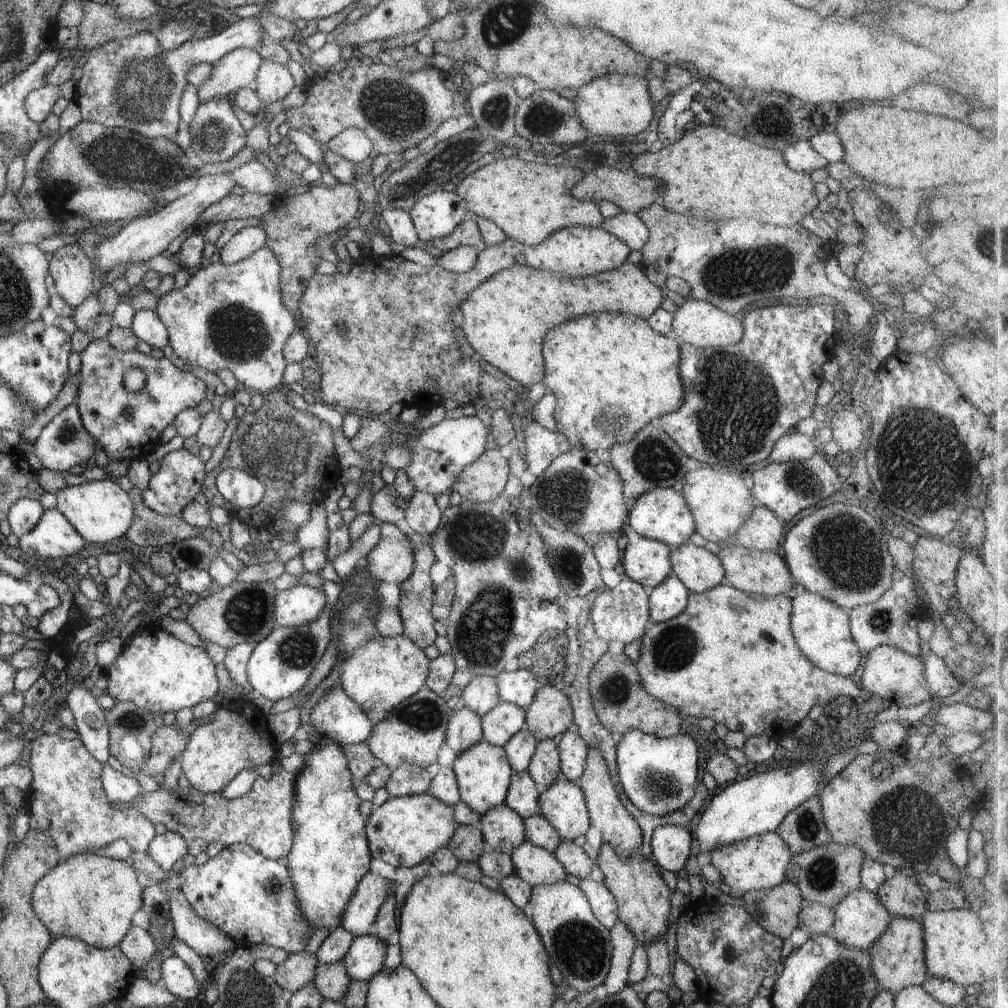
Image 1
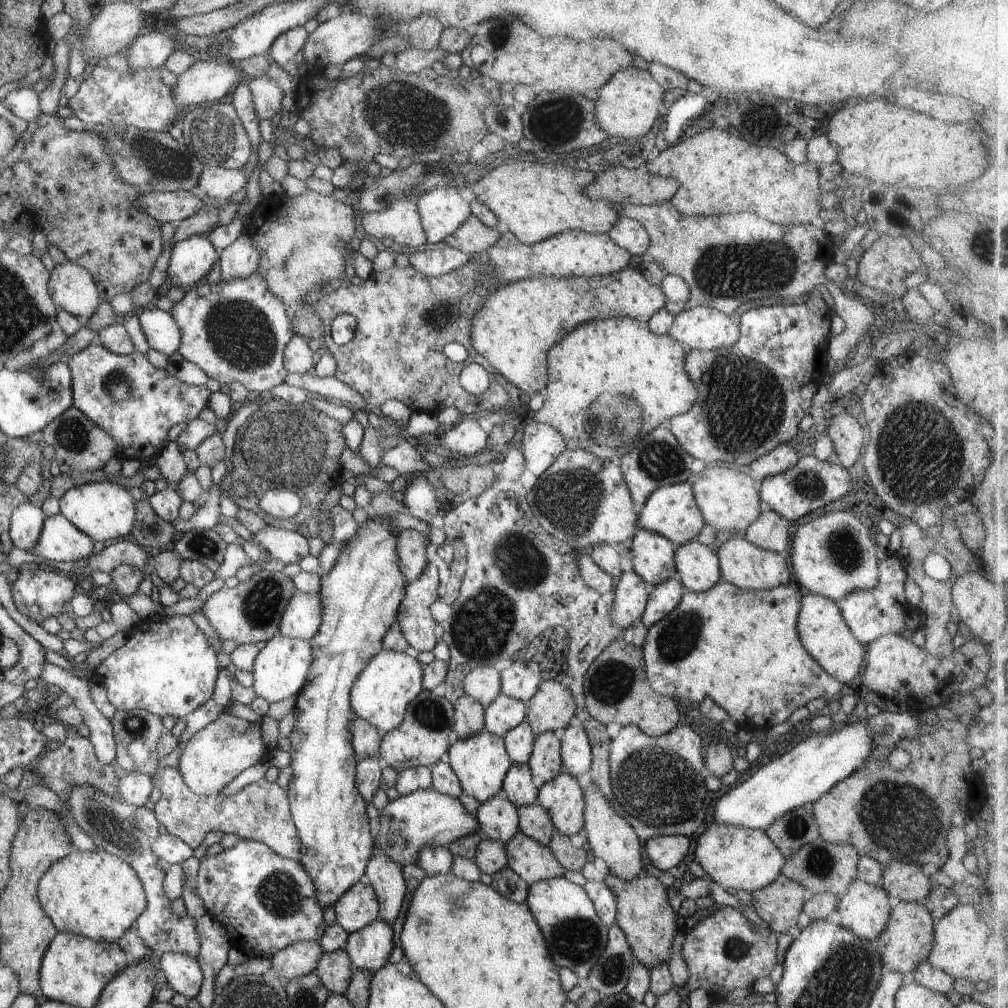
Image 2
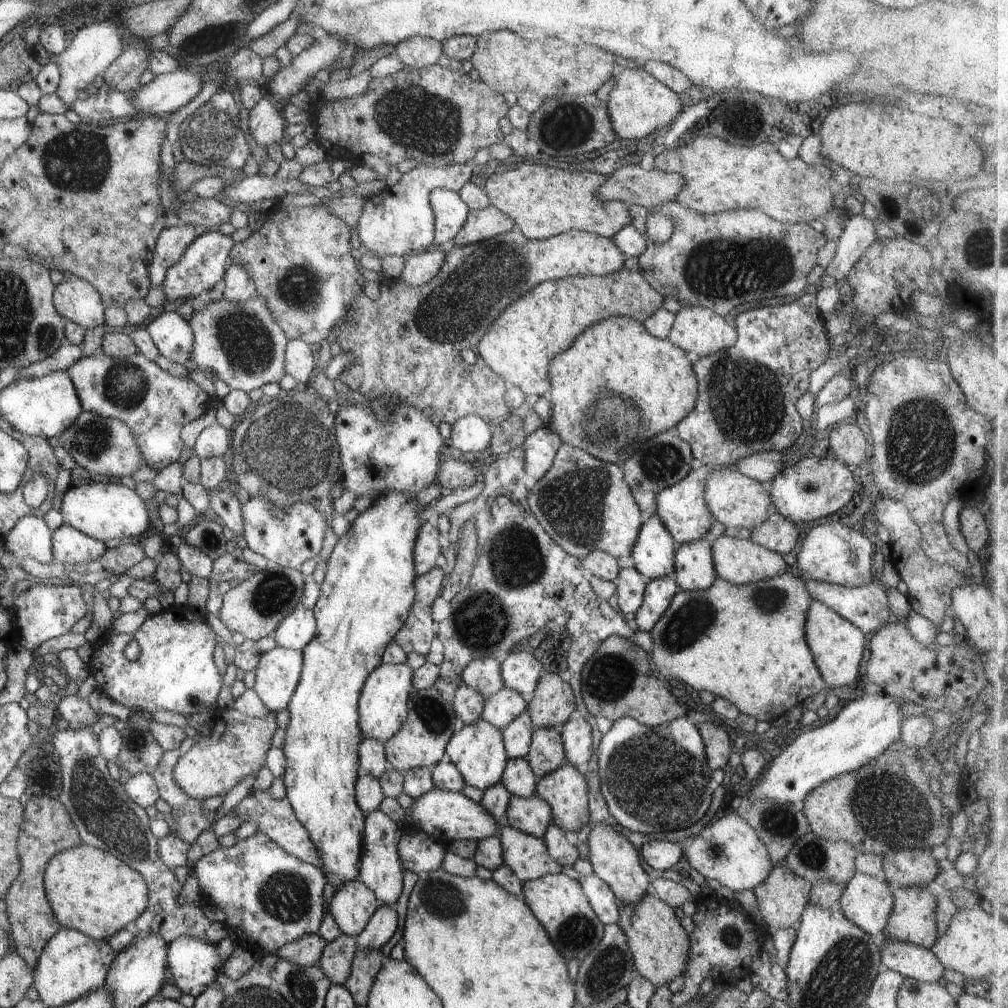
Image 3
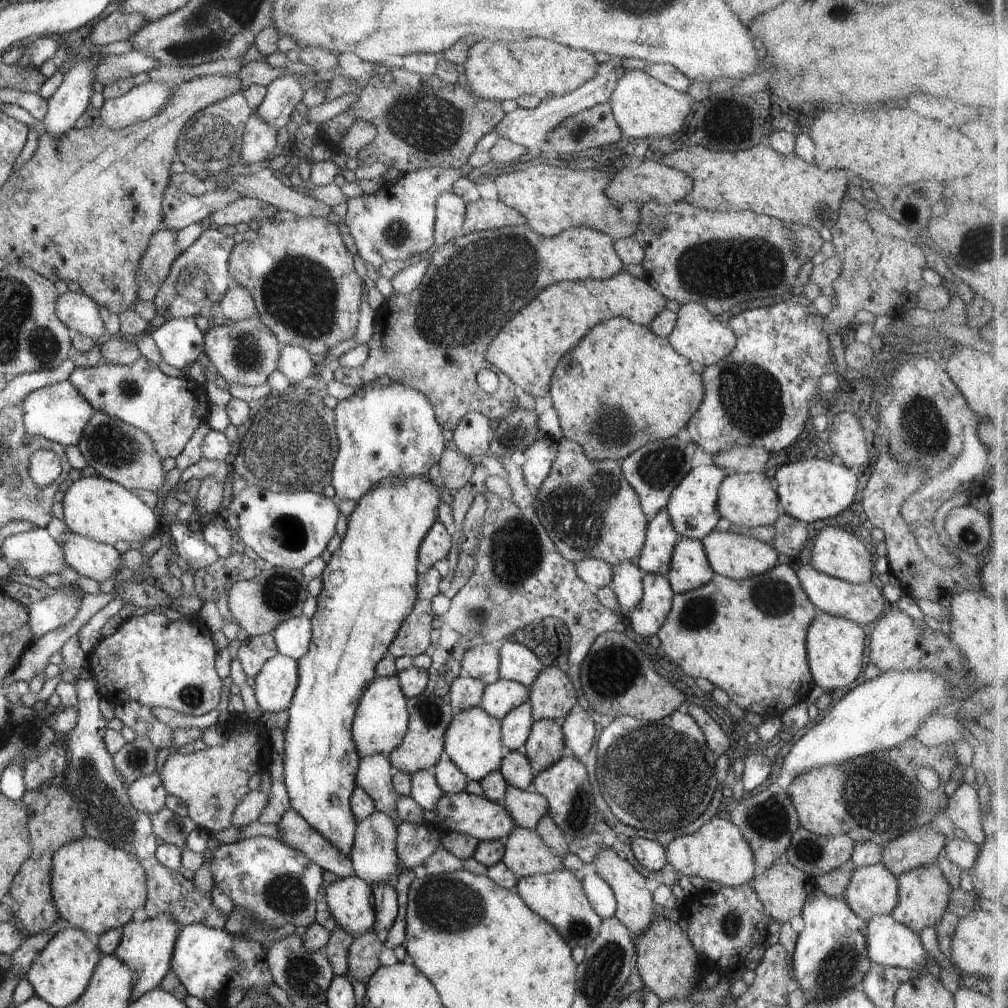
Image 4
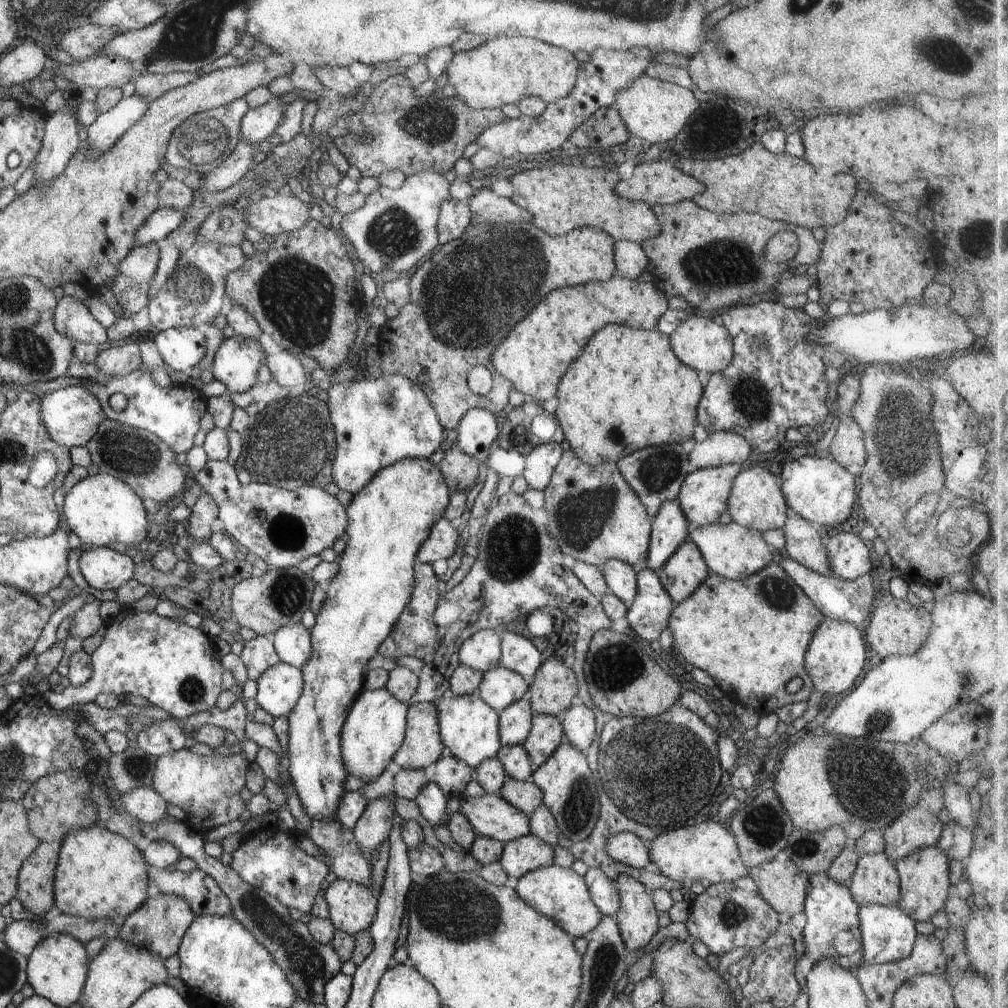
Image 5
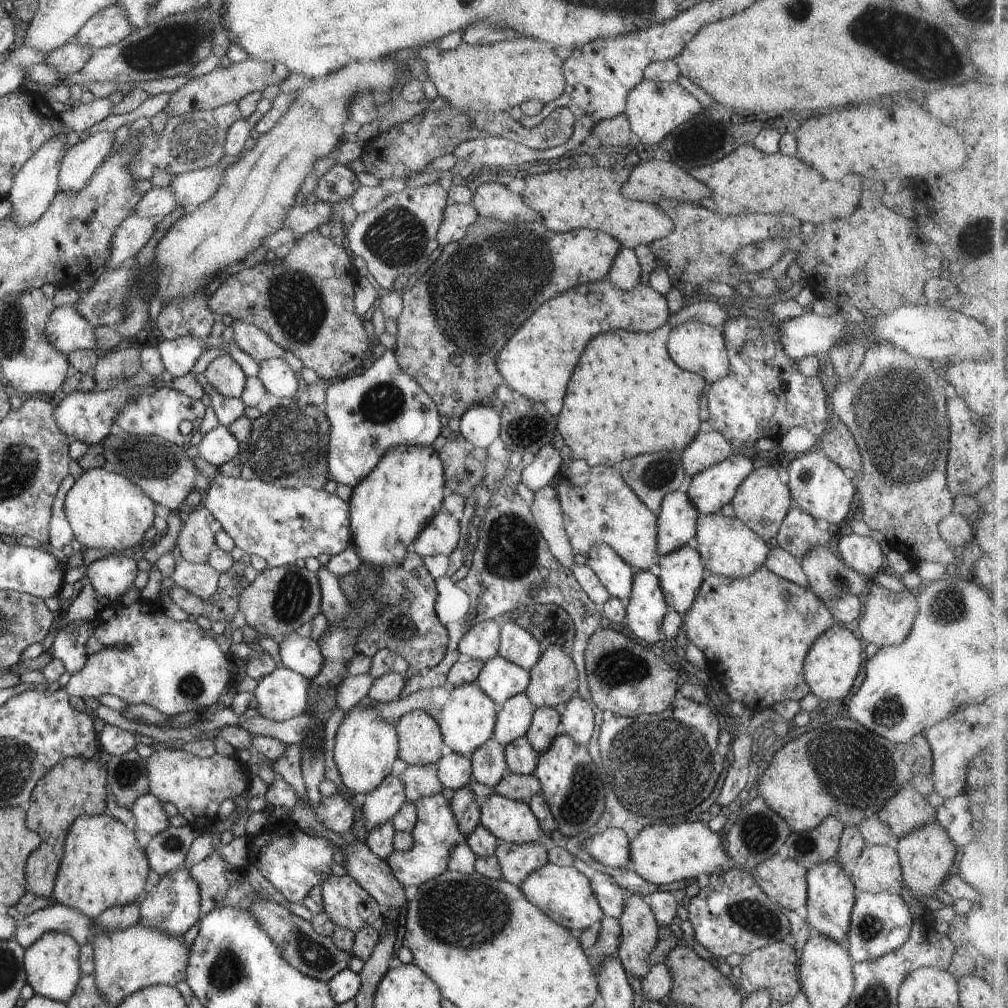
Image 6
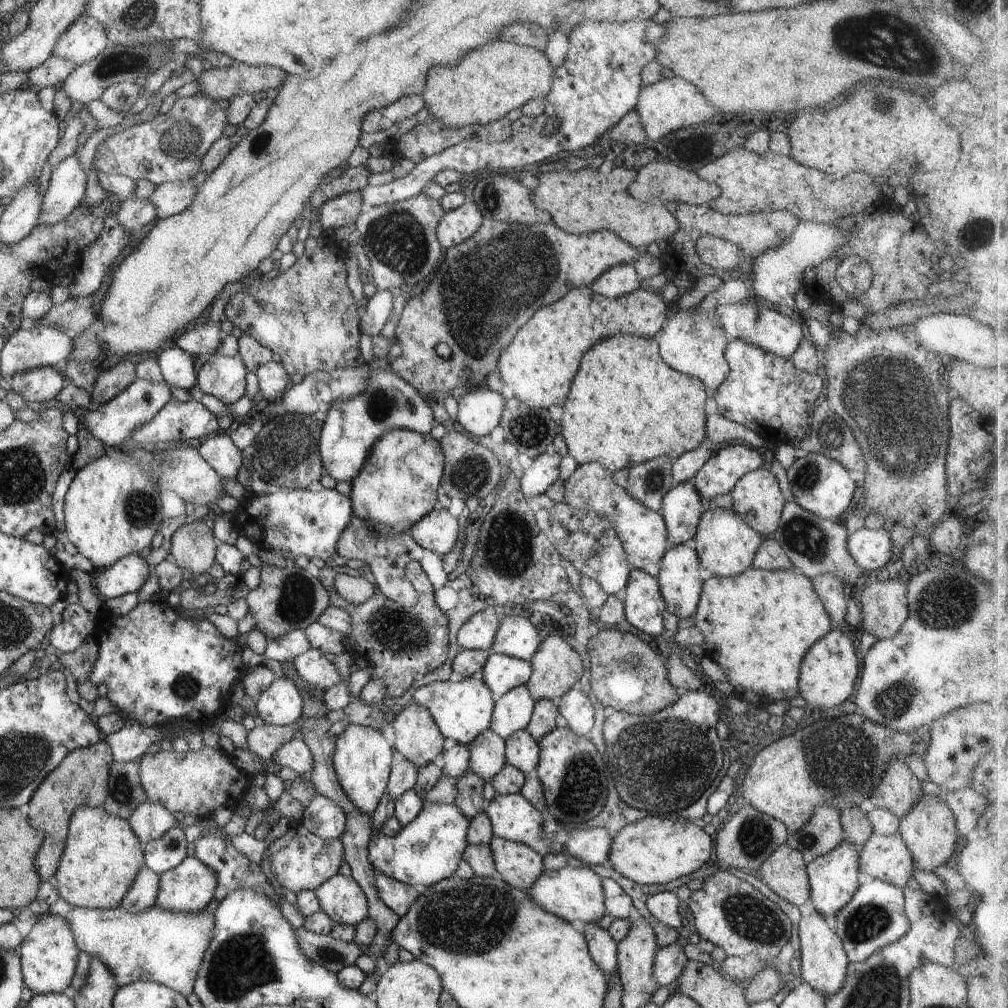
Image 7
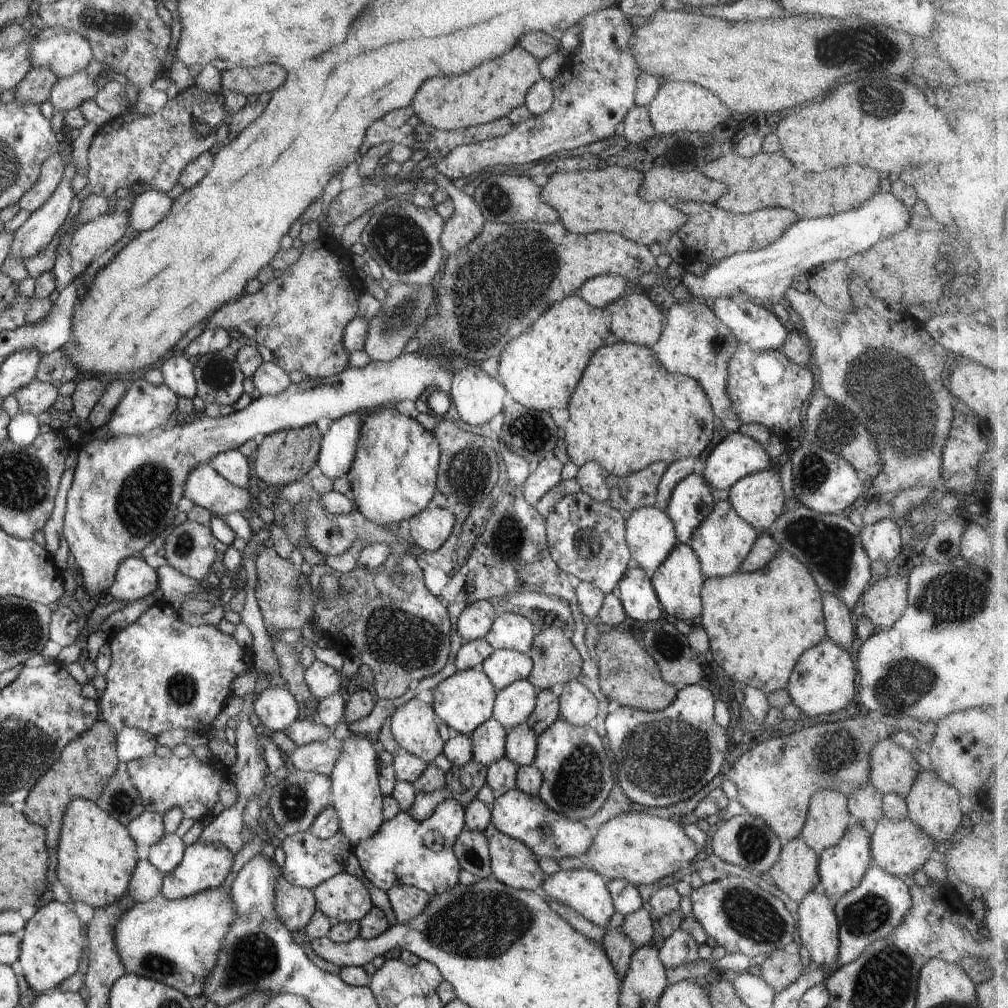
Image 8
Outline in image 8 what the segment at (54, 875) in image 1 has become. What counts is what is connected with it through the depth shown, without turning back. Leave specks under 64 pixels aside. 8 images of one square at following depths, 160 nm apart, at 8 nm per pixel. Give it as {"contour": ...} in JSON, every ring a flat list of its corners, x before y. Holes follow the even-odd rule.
{"contour":[[78,798,69,804,64,816,61,840,57,848,56,880,64,885,74,903,83,902,96,909,106,908,110,904,118,903,129,894,129,884,135,871,134,866,138,864,136,842,130,837,128,826,114,820,110,814,101,810,96,801]]}

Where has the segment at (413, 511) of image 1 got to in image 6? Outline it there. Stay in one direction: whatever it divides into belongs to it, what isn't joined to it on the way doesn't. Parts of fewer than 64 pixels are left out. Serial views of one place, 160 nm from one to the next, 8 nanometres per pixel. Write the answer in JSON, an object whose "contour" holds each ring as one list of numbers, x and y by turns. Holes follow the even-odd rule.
{"contour":[[388,349,362,374,330,385,323,411,331,426,328,476,352,488,374,470,386,451,400,445,430,446,445,425,430,395,398,366,395,351]]}

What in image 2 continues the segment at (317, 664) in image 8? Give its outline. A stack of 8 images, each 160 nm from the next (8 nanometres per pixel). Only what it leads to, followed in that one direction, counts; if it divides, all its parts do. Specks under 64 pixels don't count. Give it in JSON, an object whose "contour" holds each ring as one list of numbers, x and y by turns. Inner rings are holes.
{"contour":[[295,591,282,614,280,635,310,641,318,633,321,620,320,594]]}

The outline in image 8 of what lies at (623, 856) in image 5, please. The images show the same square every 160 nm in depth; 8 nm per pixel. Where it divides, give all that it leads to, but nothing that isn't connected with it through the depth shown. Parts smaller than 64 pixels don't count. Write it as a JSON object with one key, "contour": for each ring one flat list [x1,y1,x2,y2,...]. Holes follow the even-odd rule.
{"contour":[[518,787,495,798,491,818,494,828,522,842,538,859,546,857,559,862,564,858,580,857,594,844,595,832,581,821,565,818,548,807,540,797,522,792]]}

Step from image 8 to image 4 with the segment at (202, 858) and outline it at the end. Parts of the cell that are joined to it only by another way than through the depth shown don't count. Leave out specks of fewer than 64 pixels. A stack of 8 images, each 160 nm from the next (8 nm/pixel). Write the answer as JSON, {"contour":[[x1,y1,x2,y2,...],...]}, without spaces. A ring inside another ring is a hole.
{"contour":[[170,914,147,918,144,922,131,921,130,924,126,924,123,929,122,940,114,952,114,956,118,960,124,961,132,970,132,1002,136,1002,142,996,160,988,162,980,172,968,173,951,181,928,182,926]]}

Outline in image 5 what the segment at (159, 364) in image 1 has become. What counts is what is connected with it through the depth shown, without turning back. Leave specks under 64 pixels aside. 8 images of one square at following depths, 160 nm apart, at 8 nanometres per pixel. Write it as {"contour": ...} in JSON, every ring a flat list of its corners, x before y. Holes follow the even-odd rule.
{"contour":[[142,364,136,371,123,377,106,377,99,375,96,379,84,380,88,387,101,401,106,418,120,424,150,431,177,454,188,452,201,438,201,418,207,411,207,397,201,391,188,389,183,384,171,383,167,388,156,385,150,377,151,369],[112,394,124,394,127,405,123,410,116,411,110,407,108,399]]}

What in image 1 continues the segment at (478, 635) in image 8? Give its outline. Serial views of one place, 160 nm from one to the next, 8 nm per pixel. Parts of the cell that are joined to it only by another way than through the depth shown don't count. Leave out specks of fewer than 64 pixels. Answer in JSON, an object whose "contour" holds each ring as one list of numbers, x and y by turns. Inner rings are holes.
{"contour":[[478,676,474,678,462,692,465,707,476,712,482,717,488,714,503,701,500,699,496,680,490,676]]}

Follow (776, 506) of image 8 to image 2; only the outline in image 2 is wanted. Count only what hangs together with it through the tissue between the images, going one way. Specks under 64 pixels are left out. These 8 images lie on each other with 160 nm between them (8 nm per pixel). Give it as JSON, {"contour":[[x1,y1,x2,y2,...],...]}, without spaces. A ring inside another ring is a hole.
{"contour":[[707,466,700,474,691,473,688,482,692,484,694,500,704,522,716,529,717,533,745,532,761,514,758,485,746,472,740,472,734,466]]}

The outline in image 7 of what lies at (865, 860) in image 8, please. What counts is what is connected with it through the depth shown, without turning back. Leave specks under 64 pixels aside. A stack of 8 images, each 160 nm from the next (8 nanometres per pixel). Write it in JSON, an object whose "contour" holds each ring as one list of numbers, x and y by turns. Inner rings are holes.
{"contour":[[852,841,841,842,834,850,813,858,807,863,806,870,811,892,810,903,830,921,843,906,846,906,858,890,860,876,859,850]]}

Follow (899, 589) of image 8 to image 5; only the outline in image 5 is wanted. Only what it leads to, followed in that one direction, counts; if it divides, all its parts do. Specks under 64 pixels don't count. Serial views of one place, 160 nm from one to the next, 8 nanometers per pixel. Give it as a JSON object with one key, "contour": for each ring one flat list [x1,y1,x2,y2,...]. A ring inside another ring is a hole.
{"contour":[[880,591,871,608,870,622,867,624,866,632,864,632,866,642,870,644,870,648,874,650,875,654,885,659,892,655,910,656,923,647,932,621,926,605,916,607,907,599,899,599,890,592]]}

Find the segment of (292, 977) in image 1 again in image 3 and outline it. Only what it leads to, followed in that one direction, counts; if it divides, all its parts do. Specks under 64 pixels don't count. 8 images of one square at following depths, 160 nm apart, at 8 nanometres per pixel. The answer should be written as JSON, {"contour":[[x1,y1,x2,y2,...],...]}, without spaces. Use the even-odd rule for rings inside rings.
{"contour":[[318,933,308,934,302,938,282,946,275,954,282,960,288,960,298,966,314,966,319,964,322,951,327,942]]}

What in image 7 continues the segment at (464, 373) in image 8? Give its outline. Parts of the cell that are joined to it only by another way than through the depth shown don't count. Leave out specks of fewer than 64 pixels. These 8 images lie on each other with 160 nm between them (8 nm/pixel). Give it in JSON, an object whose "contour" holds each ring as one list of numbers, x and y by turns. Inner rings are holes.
{"contour":[[485,384,457,393,459,400,458,423,472,436,489,435,501,422,507,400]]}

